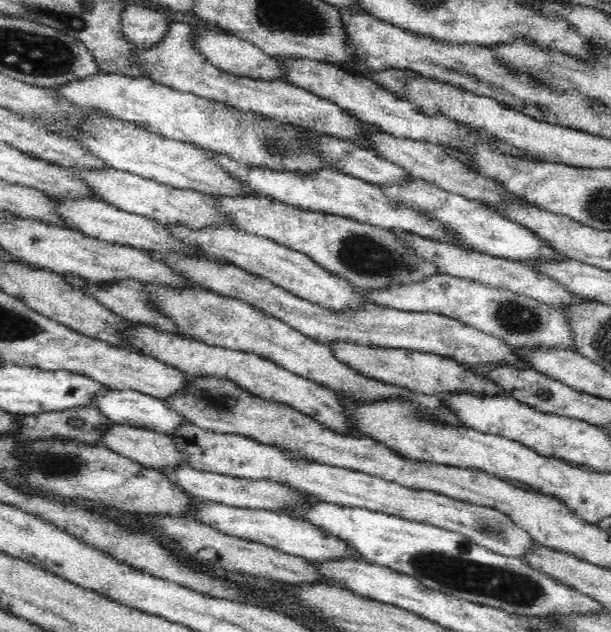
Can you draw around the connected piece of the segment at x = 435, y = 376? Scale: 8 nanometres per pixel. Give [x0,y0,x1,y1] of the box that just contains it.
[324,339,505,396]

